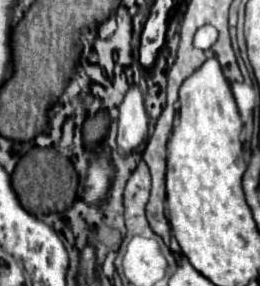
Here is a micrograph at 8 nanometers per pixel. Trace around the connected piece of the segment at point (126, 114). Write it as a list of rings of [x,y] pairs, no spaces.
[[[132,85],[120,105],[118,133],[116,133],[118,153],[122,157],[130,155],[146,139],[146,133],[148,133],[148,117],[144,111],[142,89]]]

